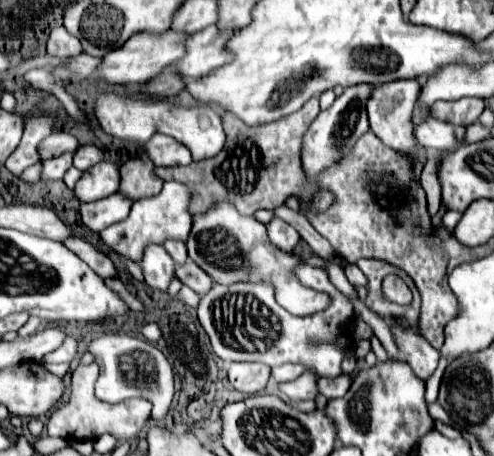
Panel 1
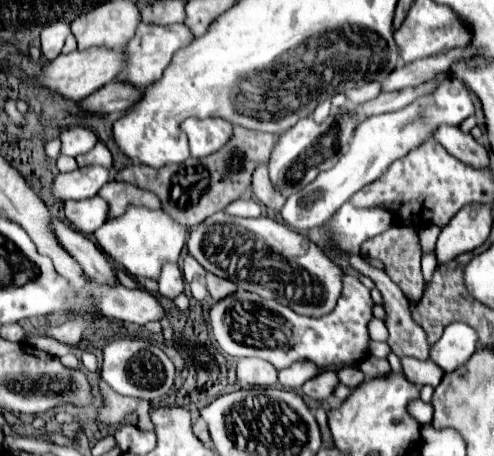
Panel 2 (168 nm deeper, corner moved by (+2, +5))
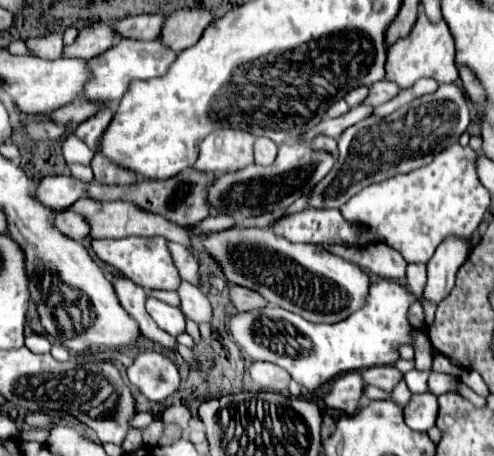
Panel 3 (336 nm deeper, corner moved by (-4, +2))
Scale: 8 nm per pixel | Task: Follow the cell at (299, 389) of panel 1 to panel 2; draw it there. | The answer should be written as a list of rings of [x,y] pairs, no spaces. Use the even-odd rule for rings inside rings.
[[[326,370],[320,376],[304,382],[300,386],[300,392],[306,394],[306,396],[310,396],[310,398],[314,398],[314,400],[324,400],[324,398],[328,398],[332,394],[332,390],[334,390],[336,384],[338,384],[336,372],[334,370]]]

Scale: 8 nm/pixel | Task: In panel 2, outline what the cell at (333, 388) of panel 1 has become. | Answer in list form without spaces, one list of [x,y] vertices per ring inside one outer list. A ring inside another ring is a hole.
[[[342,366],[336,370],[338,380],[342,384],[346,384],[348,388],[356,388],[356,384],[360,384],[360,380],[364,380],[364,374],[356,368],[356,366]]]

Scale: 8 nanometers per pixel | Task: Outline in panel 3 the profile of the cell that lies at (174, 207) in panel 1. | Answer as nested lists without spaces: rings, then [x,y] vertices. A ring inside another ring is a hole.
[[[138,237],[96,239],[96,241],[92,241],[92,249],[100,261],[104,261],[106,265],[112,265],[116,271],[120,271],[124,277],[132,279],[134,283],[138,283],[146,291],[152,291],[152,289],[174,291],[182,283],[178,269],[174,267],[172,255],[168,251],[168,241],[162,237],[152,237],[152,239],[138,239]]]

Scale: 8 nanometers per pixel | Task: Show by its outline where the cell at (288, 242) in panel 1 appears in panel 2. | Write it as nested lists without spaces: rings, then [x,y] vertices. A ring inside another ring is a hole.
[[[450,78],[432,96],[424,96],[424,100],[416,100],[416,104],[410,104],[408,108],[362,120],[356,126],[356,136],[352,138],[348,152],[334,168],[318,174],[314,182],[288,198],[288,202],[284,204],[284,212],[280,212],[282,220],[296,232],[306,232],[310,228],[328,224],[338,208],[348,202],[358,190],[378,180],[394,160],[406,156],[412,148],[418,148],[422,142],[426,142],[432,136],[432,128],[438,128],[440,124],[460,126],[472,114],[474,102],[470,90],[464,86],[462,80]]]

